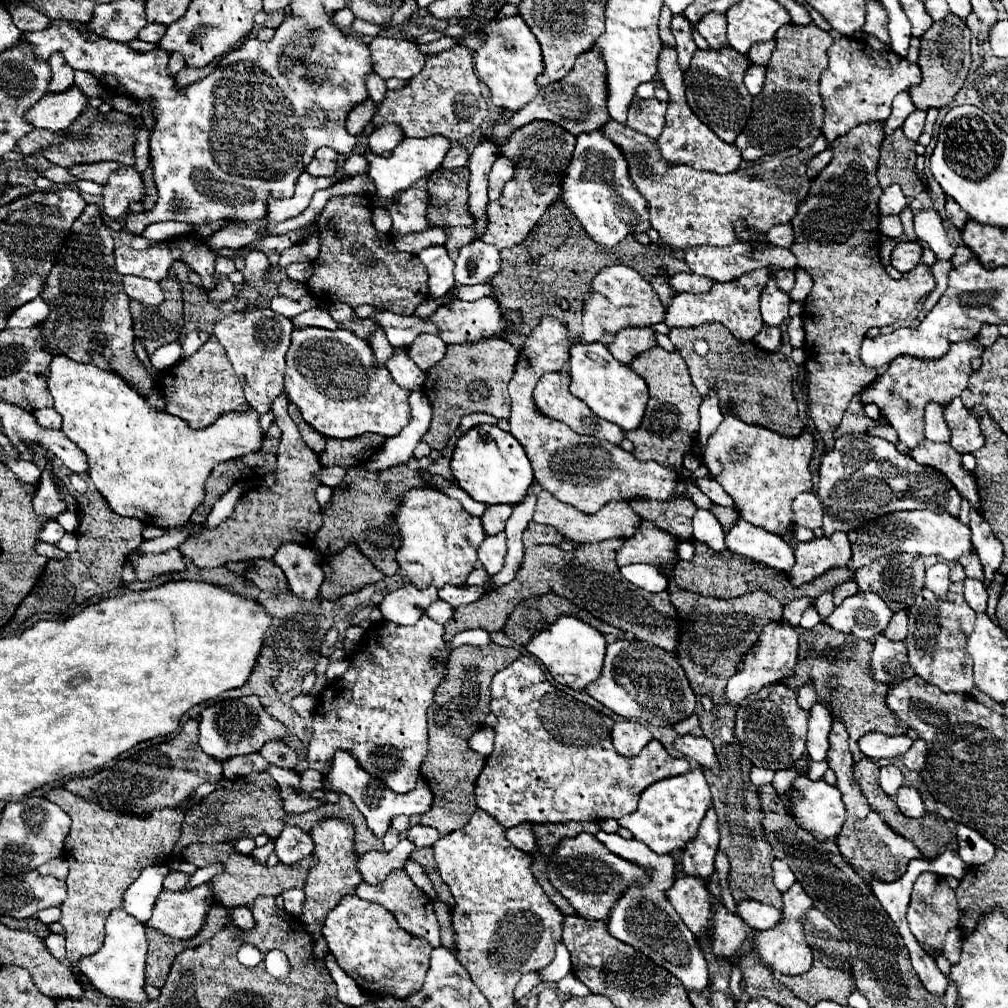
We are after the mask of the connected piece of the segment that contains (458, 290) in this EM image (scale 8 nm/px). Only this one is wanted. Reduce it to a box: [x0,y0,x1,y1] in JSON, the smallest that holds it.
[451,284,491,302]

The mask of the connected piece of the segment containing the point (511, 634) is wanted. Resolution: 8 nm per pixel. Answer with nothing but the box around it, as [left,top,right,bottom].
[503,594,623,642]

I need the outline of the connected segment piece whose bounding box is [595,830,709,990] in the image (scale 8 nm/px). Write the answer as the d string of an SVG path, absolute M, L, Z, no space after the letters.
M599 830L595 834L595 838L609 848L609 852L637 864L639 868L645 868L645 872L649 874L649 882L643 884L631 884L625 894L621 894L621 898L617 900L617 904L613 904L609 918L607 918L607 932L611 936L615 936L617 940L623 940L625 944L637 948L639 952L643 952L645 956L649 956L655 964L663 966L665 970L669 970L673 976L677 976L683 986L695 988L695 990L703 990L709 986L709 974L707 974L707 962L695 942L693 932L683 924L681 918L677 918L675 908L671 906L671 902L667 900L665 892L673 886L675 882L675 860L671 854L655 854L647 844L631 838L625 840L619 834L607 834L603 830Z

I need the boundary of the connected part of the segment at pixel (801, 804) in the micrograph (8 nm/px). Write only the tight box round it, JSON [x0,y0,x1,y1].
[785,776,845,840]

